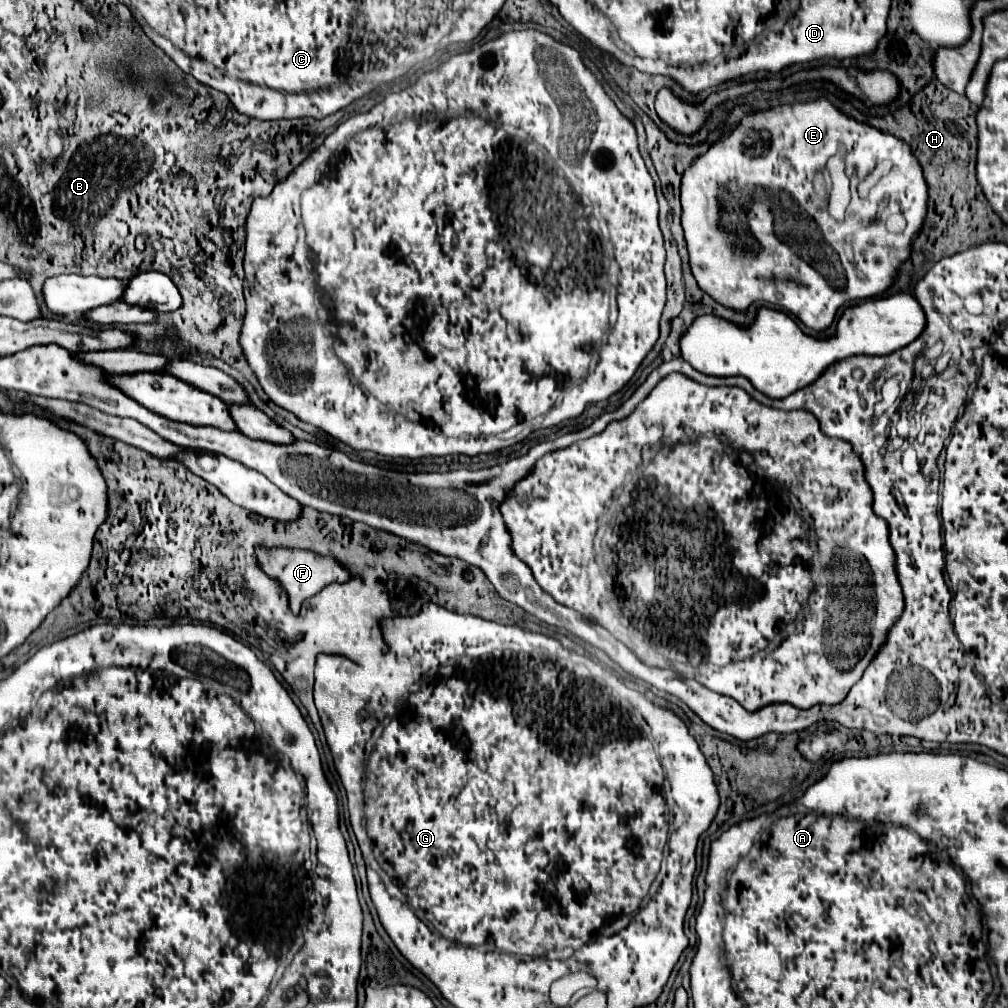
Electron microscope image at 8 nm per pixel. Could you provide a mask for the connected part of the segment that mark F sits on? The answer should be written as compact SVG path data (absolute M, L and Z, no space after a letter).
M256 548L258 552L258 562L262 566L262 570L266 574L270 574L272 578L280 580L284 590L288 592L290 596L290 608L292 612L298 612L300 610L300 604L318 594L326 584L332 584L332 582L346 582L350 578L348 570L336 562L334 558L330 556L318 556L310 550L286 550L286 548L270 548L270 550L264 550L264 548Z

